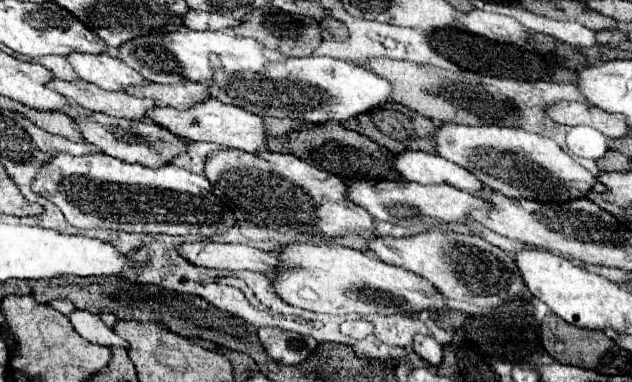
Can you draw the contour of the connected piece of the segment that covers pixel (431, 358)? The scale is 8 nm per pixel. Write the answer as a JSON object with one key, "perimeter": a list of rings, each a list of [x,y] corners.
{"perimeter":[[[414,336],[414,352],[430,366],[442,364],[442,346],[432,336]]]}

